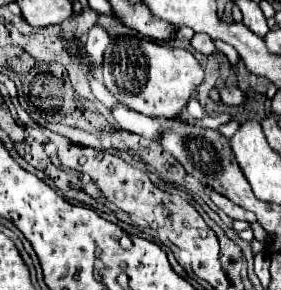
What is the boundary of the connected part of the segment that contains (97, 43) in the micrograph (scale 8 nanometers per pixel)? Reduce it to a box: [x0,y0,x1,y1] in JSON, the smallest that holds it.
[85,25,111,73]

